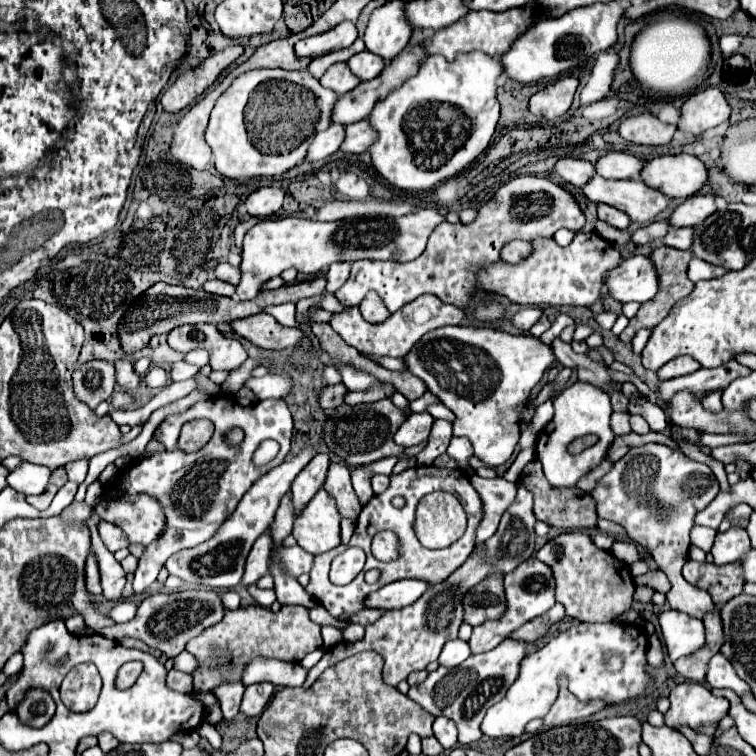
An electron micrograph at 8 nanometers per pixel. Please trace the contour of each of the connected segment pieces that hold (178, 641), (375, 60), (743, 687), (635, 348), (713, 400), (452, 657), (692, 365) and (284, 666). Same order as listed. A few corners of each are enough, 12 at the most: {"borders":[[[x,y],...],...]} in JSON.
{"borders":[[[218,592],[152,594],[102,628],[168,658],[222,620]],[[368,50],[348,60],[360,80],[378,76],[386,60]],[[720,652],[708,662],[706,682],[730,688],[740,698],[752,694]],[[640,330],[632,340],[632,352],[640,354],[650,338],[650,330]],[[720,390],[708,392],[702,406],[710,412],[720,412]],[[448,640],[438,658],[440,666],[456,668],[470,656],[464,640]],[[678,356],[658,370],[670,380],[702,366],[692,356]],[[256,658],[242,684],[272,682],[302,686],[308,670],[300,663]]]}

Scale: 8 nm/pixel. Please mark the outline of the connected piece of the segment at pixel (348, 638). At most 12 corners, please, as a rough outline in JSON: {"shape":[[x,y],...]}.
{"shape":[[349,624],[342,633],[345,642],[356,642],[364,637],[365,628]]}

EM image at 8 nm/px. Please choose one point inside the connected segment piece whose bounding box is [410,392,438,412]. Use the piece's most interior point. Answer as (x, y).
(421, 404)

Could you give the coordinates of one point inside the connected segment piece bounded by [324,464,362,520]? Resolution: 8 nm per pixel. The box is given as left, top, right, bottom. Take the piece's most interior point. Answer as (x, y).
(338, 485)

